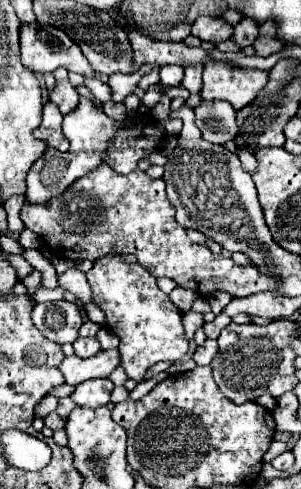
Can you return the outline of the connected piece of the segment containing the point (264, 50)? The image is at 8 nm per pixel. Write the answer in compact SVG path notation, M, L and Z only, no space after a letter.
M267 20L259 28L259 36L253 42L257 56L271 56L283 48L283 42L277 40L277 28L273 28L273 20Z

